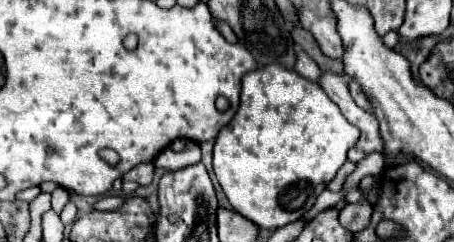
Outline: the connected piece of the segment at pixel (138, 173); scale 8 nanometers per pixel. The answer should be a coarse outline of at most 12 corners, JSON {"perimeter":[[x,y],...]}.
{"perimeter":[[142,163],[130,173],[122,181],[136,181],[146,187],[152,183],[154,165]]}

